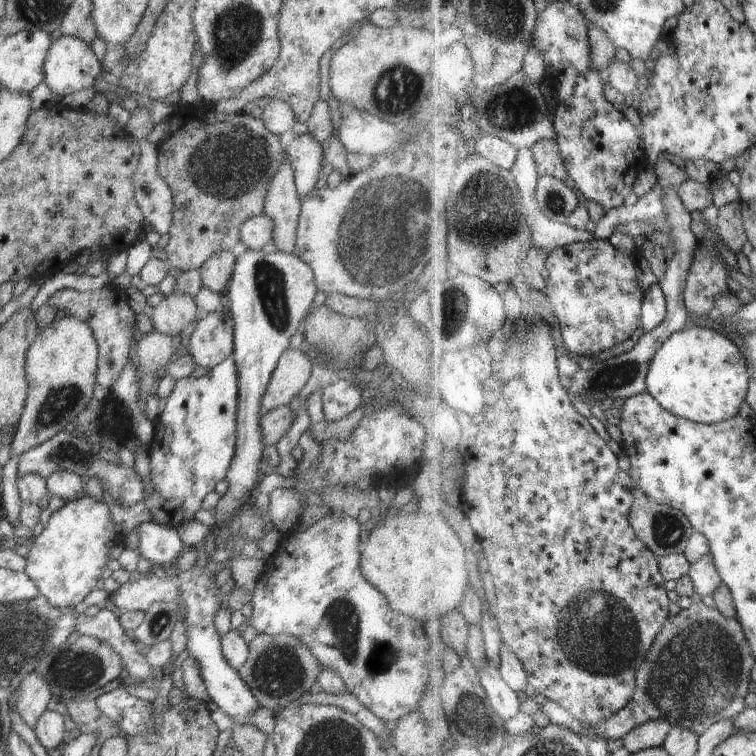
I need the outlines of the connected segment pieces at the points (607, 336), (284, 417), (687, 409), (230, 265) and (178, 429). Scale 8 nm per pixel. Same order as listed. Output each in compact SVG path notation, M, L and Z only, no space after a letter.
M594 239L550 252L545 265L552 310L560 319L563 341L570 354L602 354L632 338L643 326L643 302L647 293L640 286L639 265L634 255L614 248L608 239Z
M289 405L280 406L264 413L260 418L262 444L264 444L264 447L276 444L286 435L296 417L296 411L292 410Z
M691 324L660 348L652 361L647 385L649 392L670 412L698 423L714 424L740 414L753 377L746 356L726 334Z
M230 251L216 252L213 254L198 270L200 272L201 283L203 287L210 289L212 292L219 293L227 290L226 284L230 282L234 272L237 255Z
M232 356L225 358L200 378L190 376L176 381L163 412L153 420L154 435L148 444L154 492L145 496L144 504L148 506L152 522L172 528L190 522L200 510L202 500L215 490L218 482L225 480L236 450L237 404L238 375Z

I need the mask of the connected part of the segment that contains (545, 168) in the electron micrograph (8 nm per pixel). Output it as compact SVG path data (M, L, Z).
M558 139L541 140L535 144L534 150L541 176L552 175L560 180L571 182L571 174L562 156Z

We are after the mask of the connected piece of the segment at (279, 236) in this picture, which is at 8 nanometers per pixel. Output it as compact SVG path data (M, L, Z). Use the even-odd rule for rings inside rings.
M288 155L269 182L263 204L263 213L274 222L272 238L279 254L293 256L297 238L297 226L301 213L301 202L290 168Z

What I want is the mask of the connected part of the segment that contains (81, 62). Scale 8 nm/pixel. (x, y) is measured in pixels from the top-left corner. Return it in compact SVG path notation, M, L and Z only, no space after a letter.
M62 35L52 42L52 46L46 54L43 70L44 81L48 88L53 94L61 97L88 88L88 86L94 87L96 81L102 77L102 64L96 58L96 54L94 54L90 45L86 44L84 40L71 35Z

